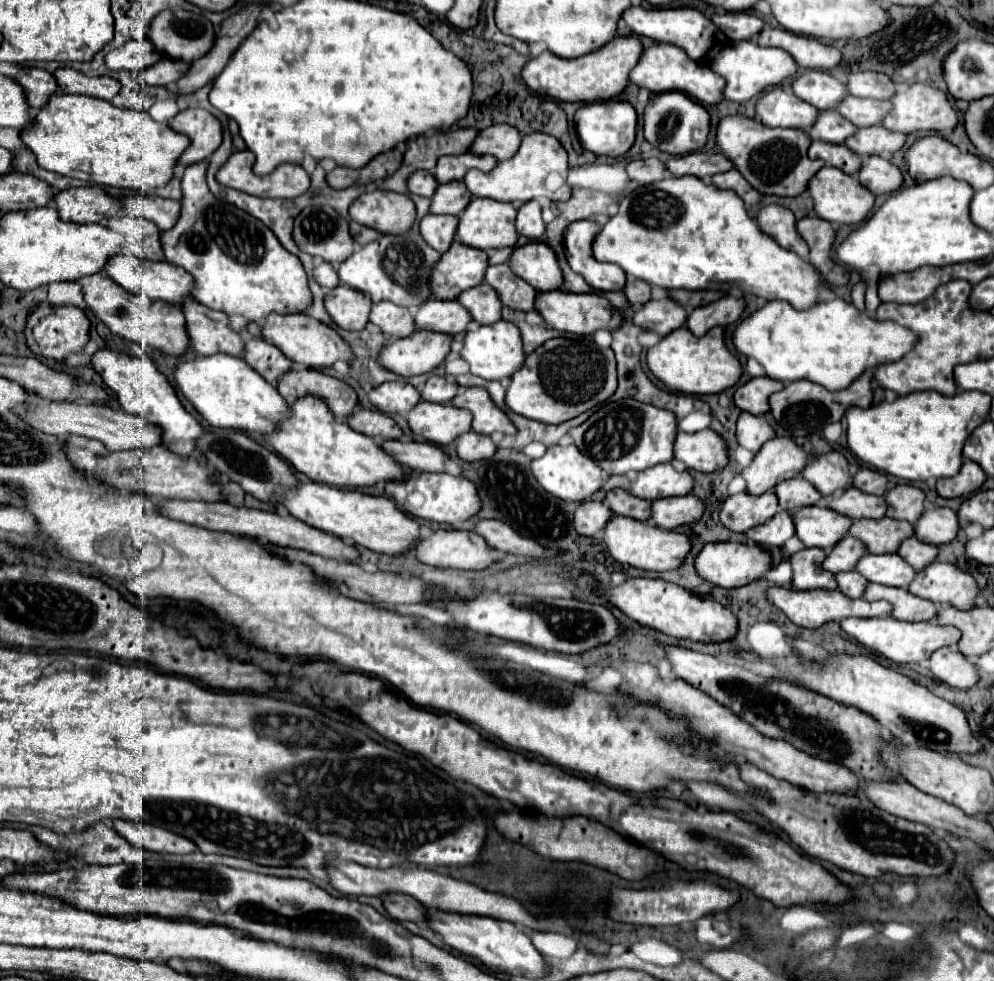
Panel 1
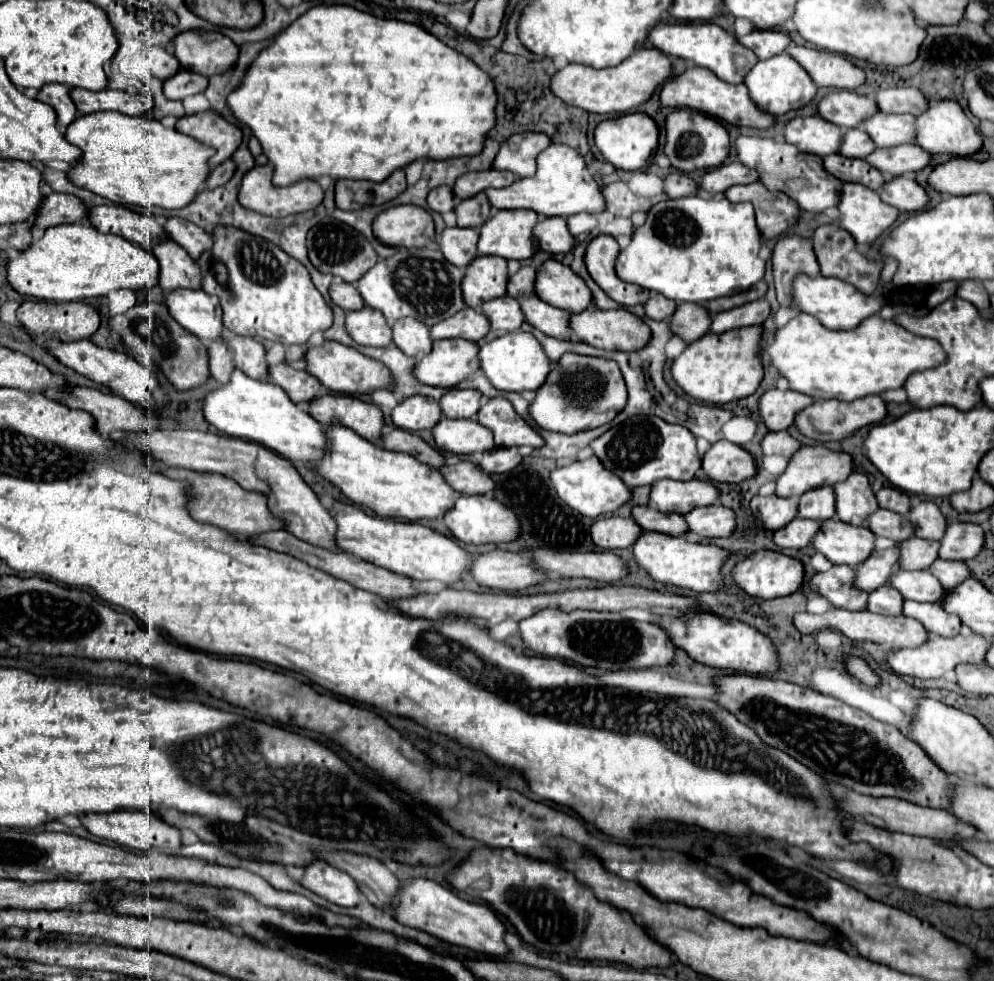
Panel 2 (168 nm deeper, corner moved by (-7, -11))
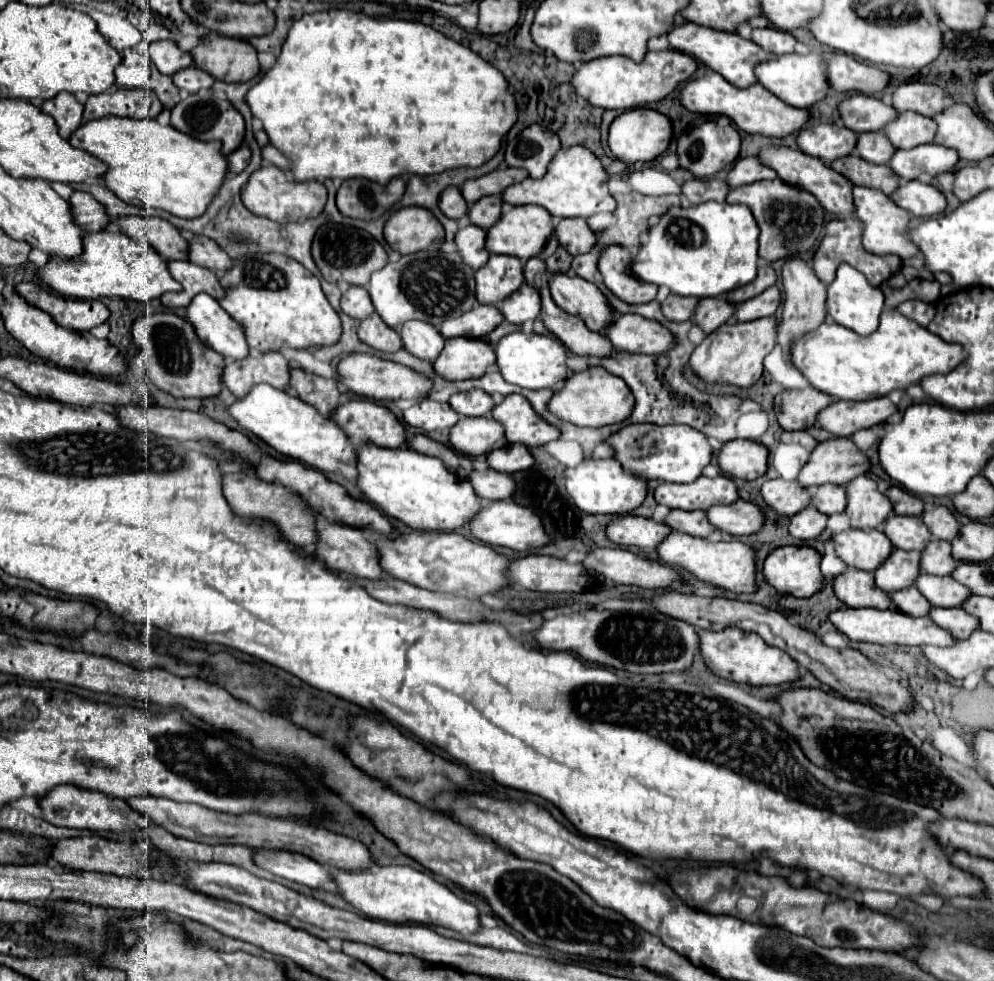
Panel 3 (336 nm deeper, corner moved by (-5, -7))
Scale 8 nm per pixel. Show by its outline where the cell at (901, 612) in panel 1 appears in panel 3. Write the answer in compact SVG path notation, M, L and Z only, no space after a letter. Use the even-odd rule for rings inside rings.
M930 608L928 618L940 628L946 628L956 640L968 638L978 628L978 620L962 612L962 608Z

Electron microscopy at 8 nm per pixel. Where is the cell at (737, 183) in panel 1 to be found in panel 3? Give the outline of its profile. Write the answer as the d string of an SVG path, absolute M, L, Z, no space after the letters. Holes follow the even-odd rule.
M780 178L774 180L762 180L762 182L754 182L754 184L746 184L740 188L732 188L726 196L726 202L730 204L746 204L758 226L760 226L760 258L772 262L778 258L788 258L788 256L798 256L802 252L808 252L814 248L814 244L818 246L818 242L824 236L824 210L818 204L818 200L804 192L798 190L790 184L784 184ZM784 204L784 226L776 222L776 206Z

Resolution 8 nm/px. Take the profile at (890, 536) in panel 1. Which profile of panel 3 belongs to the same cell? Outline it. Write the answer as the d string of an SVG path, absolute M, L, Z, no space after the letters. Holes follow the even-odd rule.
M930 540L920 556L920 570L928 574L948 576L956 568L956 560L950 554L950 542L946 540Z

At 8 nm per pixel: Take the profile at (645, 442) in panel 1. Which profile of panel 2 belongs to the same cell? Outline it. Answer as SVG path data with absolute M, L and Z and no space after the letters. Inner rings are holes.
M658 416L628 418L626 422L612 426L604 436L596 438L590 448L608 470L616 472L628 484L628 488L646 484L652 486L664 478L688 482L702 466L702 456L696 450L694 434L680 424L668 424Z

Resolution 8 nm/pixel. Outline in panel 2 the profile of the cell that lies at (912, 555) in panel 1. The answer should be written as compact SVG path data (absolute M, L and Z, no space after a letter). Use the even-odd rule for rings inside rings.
M936 560L930 568L932 574L944 584L944 588L950 592L956 588L956 584L962 584L964 580L970 578L970 570L964 562L950 562L950 560Z

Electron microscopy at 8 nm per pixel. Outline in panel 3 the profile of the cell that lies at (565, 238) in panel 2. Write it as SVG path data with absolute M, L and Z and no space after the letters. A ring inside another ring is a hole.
M562 218L554 226L554 236L558 244L572 256L586 254L594 246L594 232L588 228L584 218Z

